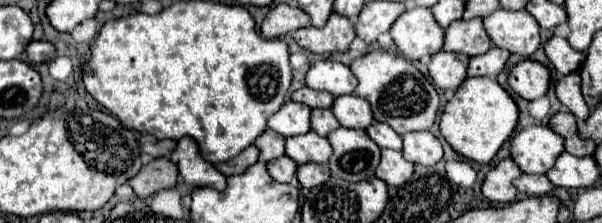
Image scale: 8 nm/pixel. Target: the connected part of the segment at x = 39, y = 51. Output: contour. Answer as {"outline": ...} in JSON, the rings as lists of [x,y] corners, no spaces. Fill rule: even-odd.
{"outline":[[[31,41],[25,53],[31,63],[45,63],[55,57],[55,45],[49,41]]]}

